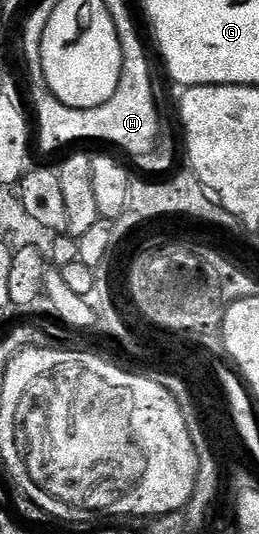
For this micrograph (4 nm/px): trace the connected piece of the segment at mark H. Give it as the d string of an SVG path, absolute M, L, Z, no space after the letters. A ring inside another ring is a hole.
M133 16L128 25L120 25L118 43L122 47L122 75L118 81L118 91L98 107L89 109L69 109L67 105L57 104L56 121L60 126L56 129L52 141L56 145L68 145L71 141L105 141L108 145L117 145L128 153L133 153L139 159L147 158L148 154L157 148L156 140L160 137L160 113L156 110L156 89L152 86L152 65L148 62L148 49L140 38L137 18Z

